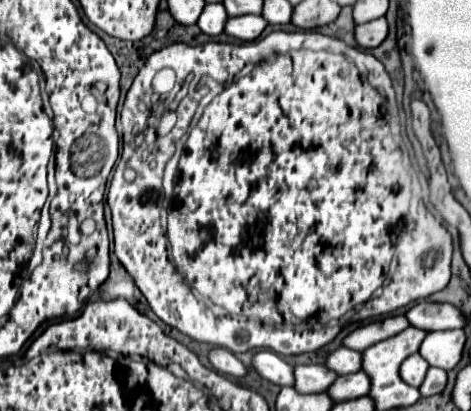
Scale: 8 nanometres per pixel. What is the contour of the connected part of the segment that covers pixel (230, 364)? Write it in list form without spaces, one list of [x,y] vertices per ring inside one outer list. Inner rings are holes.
[[[220,347],[212,349],[212,351],[208,353],[208,359],[212,361],[212,365],[214,365],[216,371],[226,373],[226,375],[244,377],[244,375],[248,375],[248,371],[250,371],[250,367],[244,365],[232,351],[226,351],[226,349],[220,349]]]

